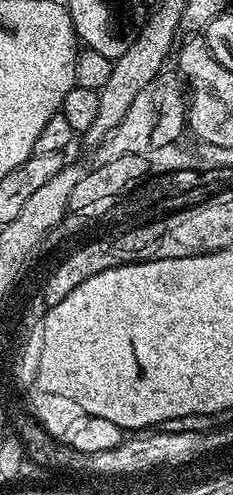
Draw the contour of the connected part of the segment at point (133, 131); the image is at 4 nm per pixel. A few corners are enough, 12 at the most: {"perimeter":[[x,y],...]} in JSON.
{"perimeter":[[165,70],[139,91],[91,167],[155,154],[186,132],[186,84]]}

